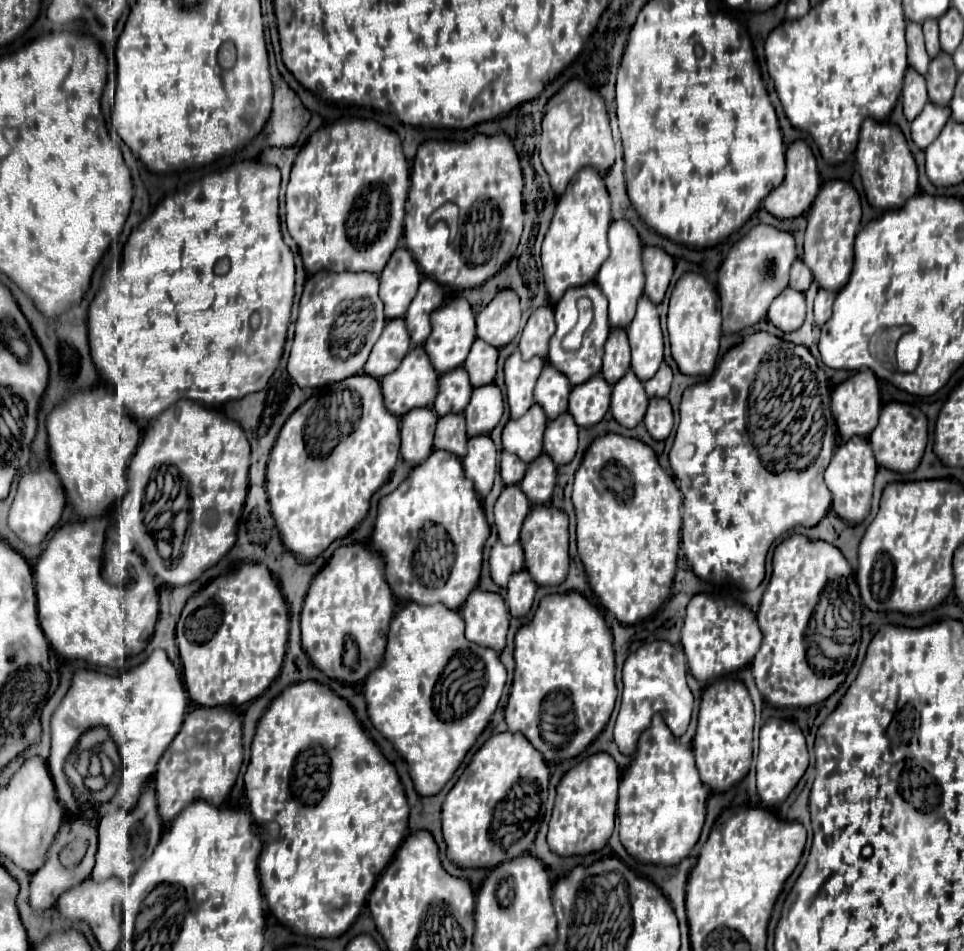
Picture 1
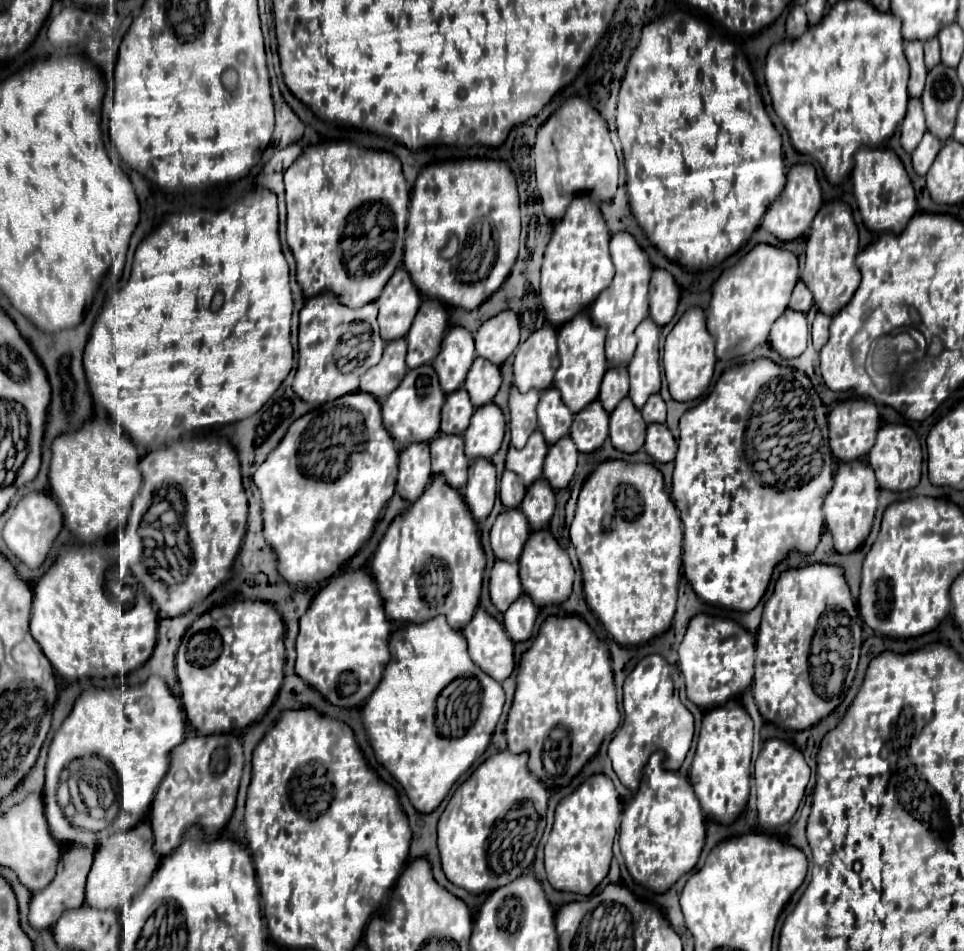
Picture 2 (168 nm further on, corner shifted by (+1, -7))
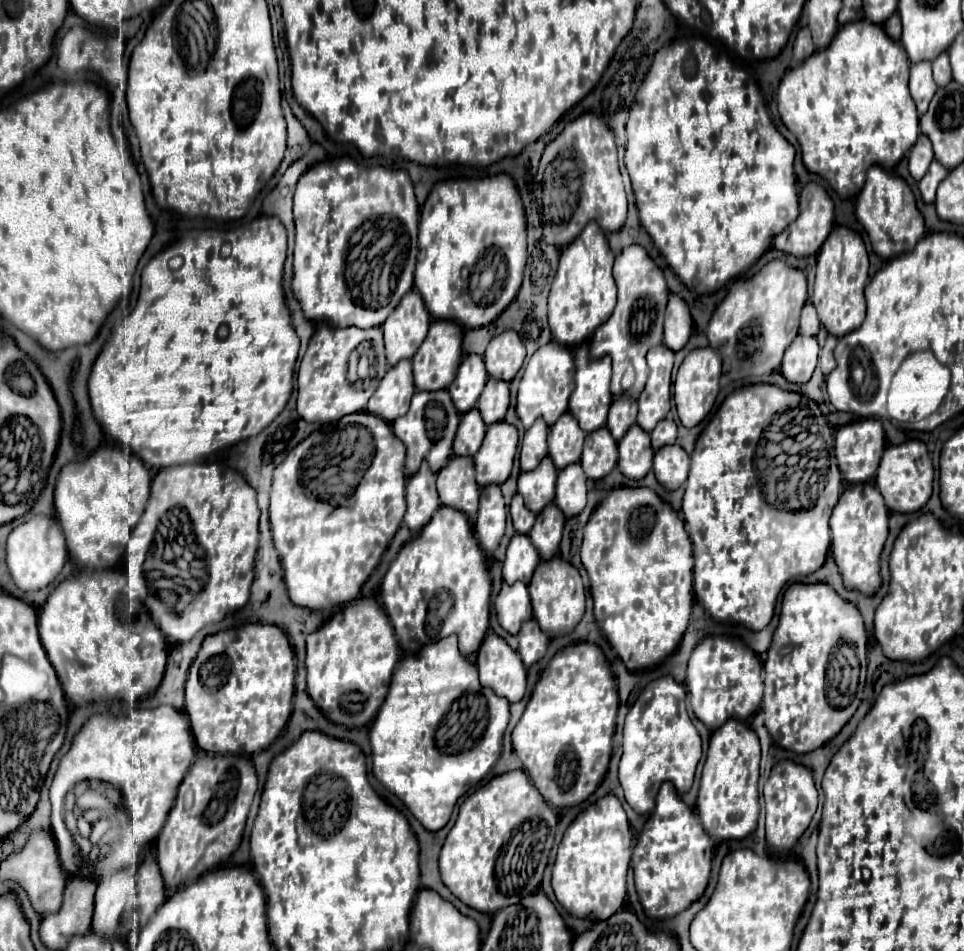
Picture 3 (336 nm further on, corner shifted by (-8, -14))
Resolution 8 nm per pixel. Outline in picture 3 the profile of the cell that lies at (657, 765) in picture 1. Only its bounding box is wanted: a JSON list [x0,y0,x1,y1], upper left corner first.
[633,782,713,918]

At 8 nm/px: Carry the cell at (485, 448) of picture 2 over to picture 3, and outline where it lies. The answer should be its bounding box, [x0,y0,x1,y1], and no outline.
[475,422,517,484]

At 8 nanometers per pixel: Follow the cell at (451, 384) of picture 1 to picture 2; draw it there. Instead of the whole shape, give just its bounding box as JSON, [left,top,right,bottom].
[440,389,474,435]

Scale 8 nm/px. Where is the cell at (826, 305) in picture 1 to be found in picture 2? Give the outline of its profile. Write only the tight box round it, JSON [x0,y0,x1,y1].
[812,311,830,351]

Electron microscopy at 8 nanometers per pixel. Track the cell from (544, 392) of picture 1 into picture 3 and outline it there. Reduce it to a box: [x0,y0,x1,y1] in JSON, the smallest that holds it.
[547,412,585,468]

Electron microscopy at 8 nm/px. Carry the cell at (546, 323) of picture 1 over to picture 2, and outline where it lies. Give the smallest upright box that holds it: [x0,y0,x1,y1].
[514,325,560,393]

